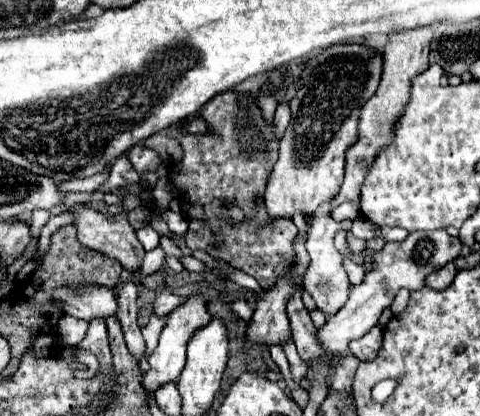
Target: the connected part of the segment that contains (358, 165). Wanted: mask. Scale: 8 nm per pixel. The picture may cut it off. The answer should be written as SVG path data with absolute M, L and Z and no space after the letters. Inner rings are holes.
M412 29L406 33L394 33L390 35L388 45L384 47L384 71L382 71L382 81L374 93L372 99L366 101L360 113L360 139L354 147L346 151L346 169L344 169L344 181L340 185L340 191L332 197L332 207L340 205L342 201L348 199L358 199L360 195L360 185L366 177L366 171L370 169L372 161L378 157L378 153L394 141L394 127L396 121L404 115L406 105L410 101L410 83L416 75L424 73L428 69L428 51L430 51L430 41L432 41L434 31L432 29Z

